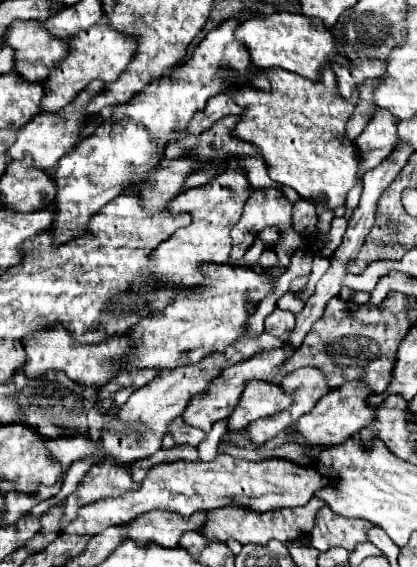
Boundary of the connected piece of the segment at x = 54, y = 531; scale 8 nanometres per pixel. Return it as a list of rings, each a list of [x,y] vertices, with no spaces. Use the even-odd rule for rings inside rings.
[[[53,506],[41,516],[41,538],[45,538],[45,542],[53,542],[61,534],[61,520],[63,506]]]

